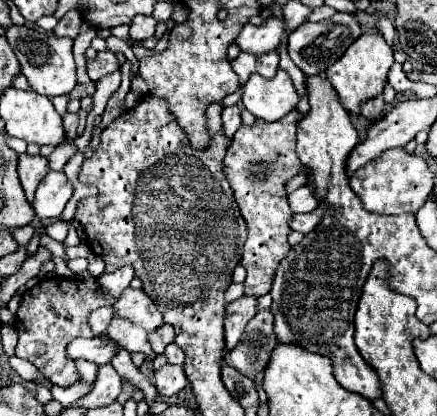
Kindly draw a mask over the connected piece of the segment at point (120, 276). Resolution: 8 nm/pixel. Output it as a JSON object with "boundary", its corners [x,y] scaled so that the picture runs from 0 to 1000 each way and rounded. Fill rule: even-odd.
{"boundary":[[[281,639],[281,644],[272,644],[272,649],[254,654],[254,659],[236,654],[236,659],[222,668],[222,678],[227,678],[231,692],[240,692],[259,716],[272,716],[277,702],[295,688],[300,668],[304,668],[304,644],[300,644],[300,639]]]}

